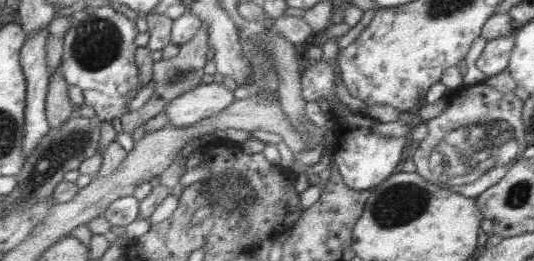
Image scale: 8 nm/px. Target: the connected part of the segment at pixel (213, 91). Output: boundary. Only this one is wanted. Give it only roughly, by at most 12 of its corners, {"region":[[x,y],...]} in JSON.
{"region":[[201,84],[167,102],[167,124],[186,128],[229,107],[232,91]]}

